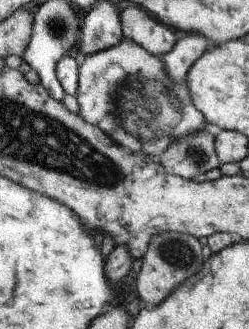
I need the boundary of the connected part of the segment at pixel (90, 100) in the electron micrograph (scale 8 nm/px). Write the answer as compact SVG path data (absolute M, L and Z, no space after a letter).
M124 40L112 48L85 56L82 64L79 65L79 88L78 94L75 95L79 104L78 113L84 117L85 121L101 128L113 141L116 142L116 144L125 146L134 153L147 153L154 159L156 156L159 156L160 153L166 151L172 143L175 143L175 140L183 139L184 135L194 135L196 131L203 131L203 128L208 125L208 122L206 122L205 116L196 108L196 104L190 95L190 88L188 88L187 81L184 80L180 84L173 81L171 77L167 75L166 66L164 66L163 62L164 60L162 60L162 57L155 57L140 45L137 45L136 43L131 45L130 43L126 43Z

